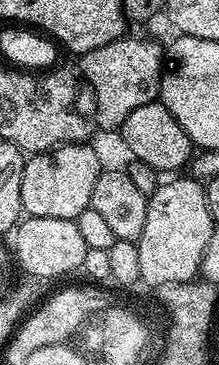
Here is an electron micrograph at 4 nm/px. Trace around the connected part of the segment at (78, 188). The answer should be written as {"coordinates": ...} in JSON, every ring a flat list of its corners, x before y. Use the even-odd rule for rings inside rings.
{"coordinates":[[88,142,62,144,25,159,20,207,28,216,75,221,76,216,91,205,94,182,98,182,102,163,99,154,90,145]]}

